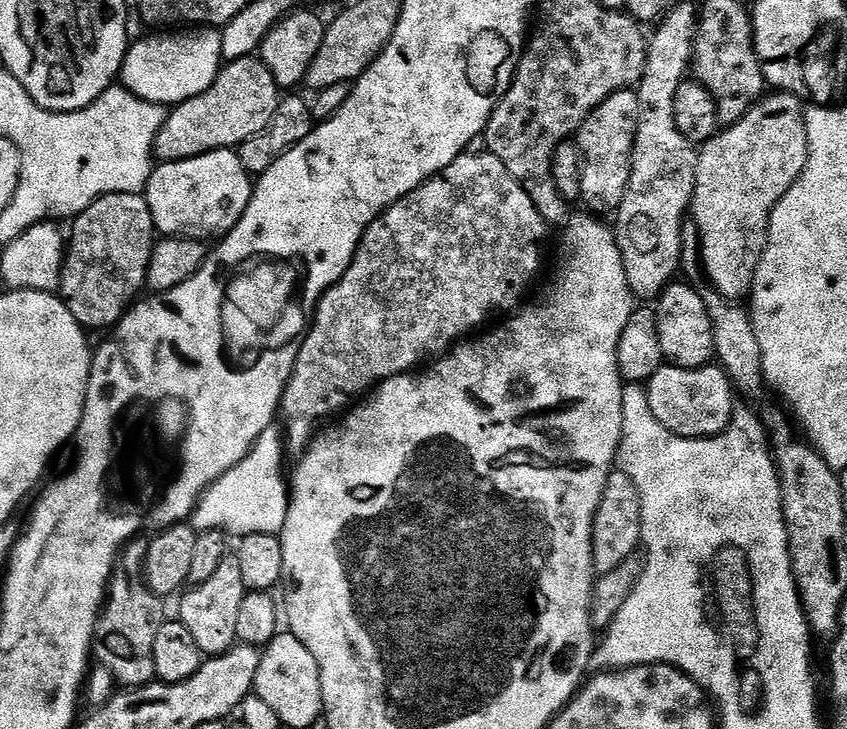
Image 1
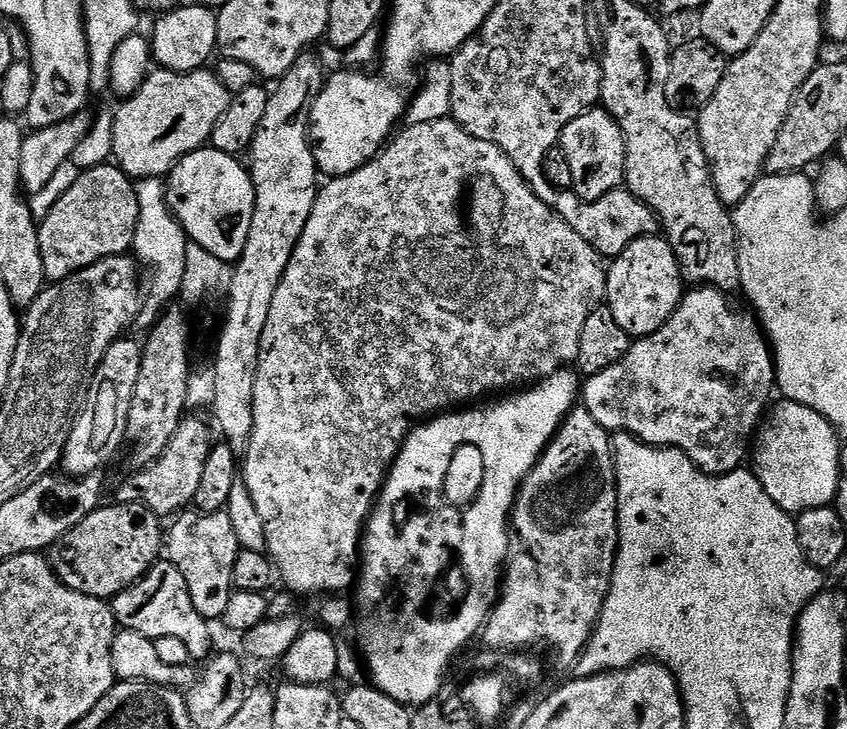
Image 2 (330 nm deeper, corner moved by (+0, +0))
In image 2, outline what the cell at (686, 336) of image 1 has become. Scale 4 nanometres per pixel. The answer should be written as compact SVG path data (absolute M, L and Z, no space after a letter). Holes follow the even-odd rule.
M663 235L643 236L607 265L608 290L606 306L614 314L614 322L626 330L629 338L649 336L657 332L674 314L684 299L686 280L674 250Z

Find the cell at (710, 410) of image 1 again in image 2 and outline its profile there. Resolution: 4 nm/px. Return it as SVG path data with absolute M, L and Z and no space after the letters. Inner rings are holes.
M696 286L685 291L684 299L674 310L672 317L657 332L639 337L617 364L587 377L582 384L582 406L594 418L594 422L598 422L612 434L629 432L637 440L643 440L646 444L655 444L658 448L676 448L680 452L685 452L695 462L697 468L701 468L710 476L724 476L728 472L737 471L743 465L740 463L748 456L748 443L751 442L752 435L754 437L757 435L758 429L773 403L772 392L774 396L776 388L776 361L772 355L767 335L762 331L757 317L747 311L745 311L746 313L739 312L728 300L731 299L725 293L707 286Z

